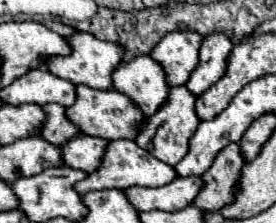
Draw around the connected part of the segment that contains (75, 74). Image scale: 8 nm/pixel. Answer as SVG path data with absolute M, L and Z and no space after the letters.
M73 32L67 40L69 40L69 46L71 46L71 54L45 58L47 70L53 76L59 76L59 78L69 80L73 84L85 84L89 88L99 88L99 90L111 88L111 72L121 64L121 56L123 56L121 46L117 46L113 42L97 40L87 32Z

